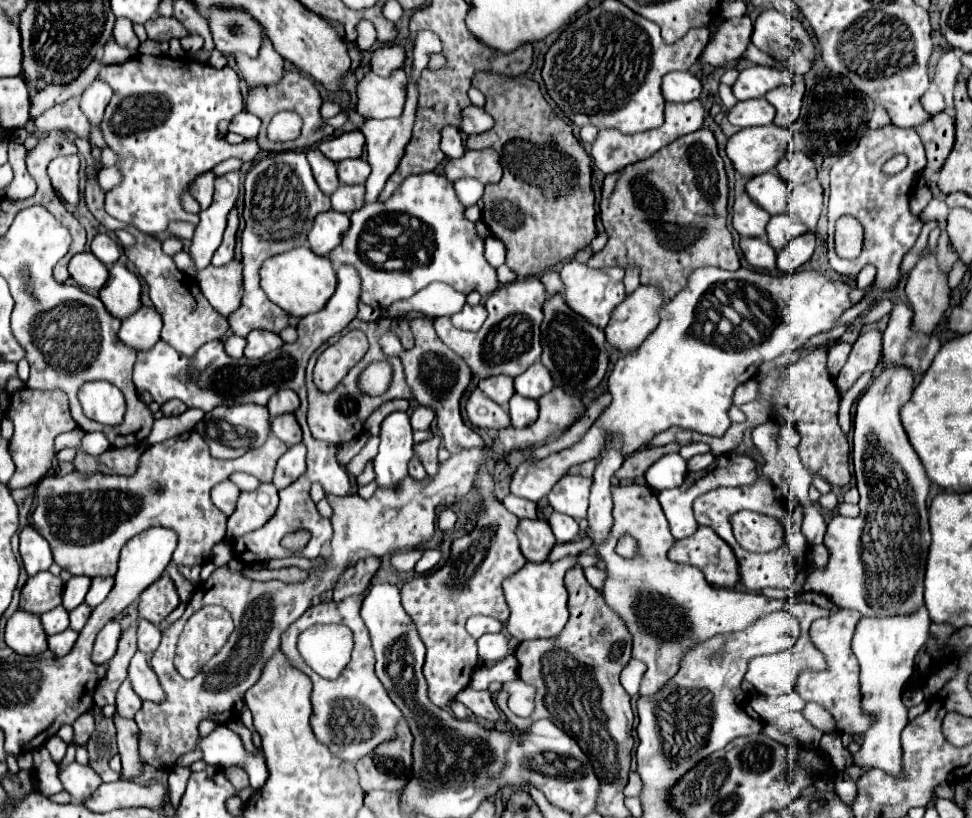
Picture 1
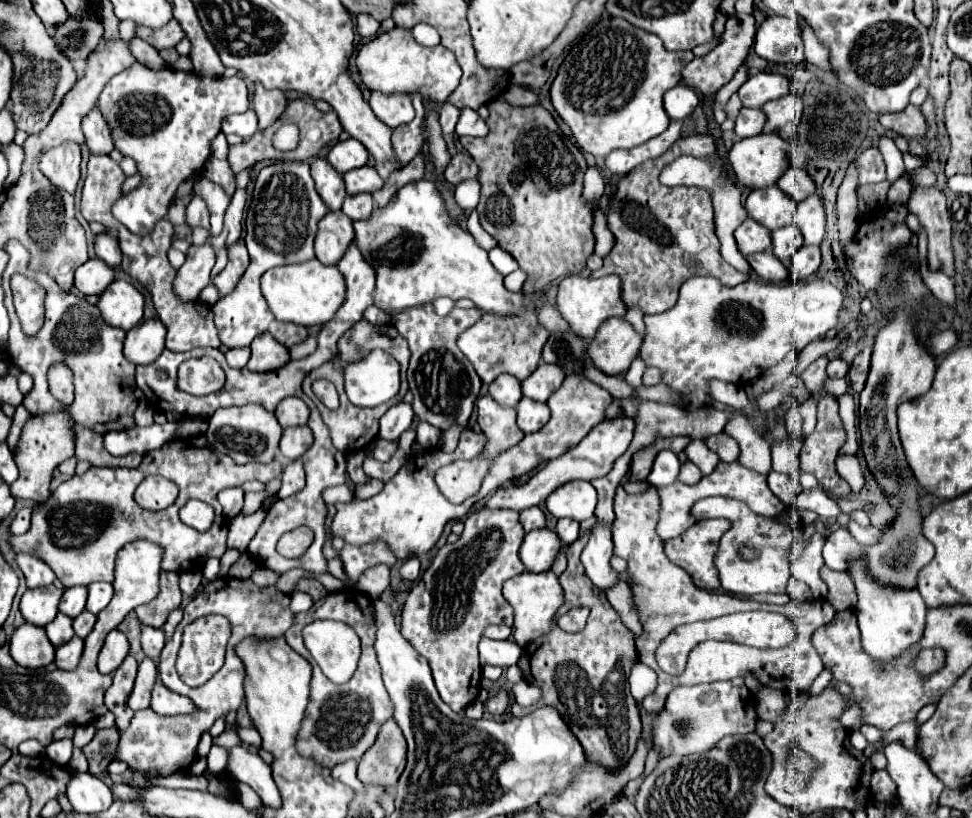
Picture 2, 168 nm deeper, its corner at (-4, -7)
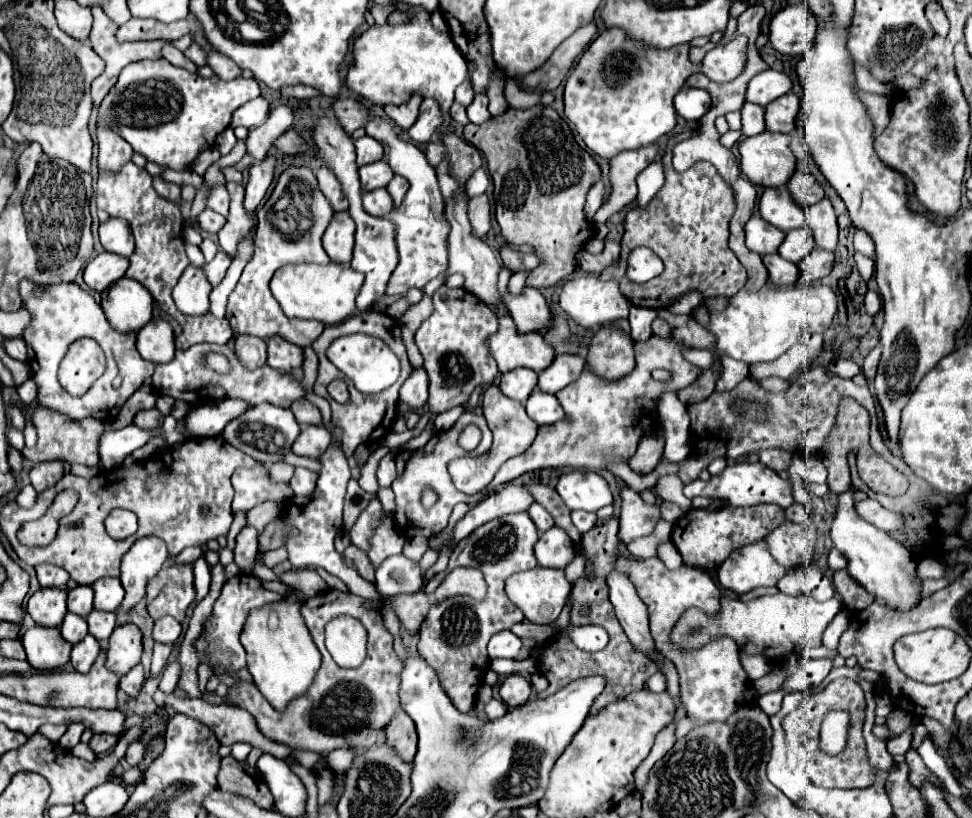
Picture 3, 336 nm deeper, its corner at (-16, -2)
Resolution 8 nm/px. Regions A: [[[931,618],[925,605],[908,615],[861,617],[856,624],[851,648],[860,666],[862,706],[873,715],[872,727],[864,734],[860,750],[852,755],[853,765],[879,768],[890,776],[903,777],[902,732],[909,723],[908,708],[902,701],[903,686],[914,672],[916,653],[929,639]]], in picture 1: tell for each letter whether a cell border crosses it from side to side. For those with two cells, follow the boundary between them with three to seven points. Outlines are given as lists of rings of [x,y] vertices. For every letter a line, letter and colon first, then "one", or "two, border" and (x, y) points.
A: one

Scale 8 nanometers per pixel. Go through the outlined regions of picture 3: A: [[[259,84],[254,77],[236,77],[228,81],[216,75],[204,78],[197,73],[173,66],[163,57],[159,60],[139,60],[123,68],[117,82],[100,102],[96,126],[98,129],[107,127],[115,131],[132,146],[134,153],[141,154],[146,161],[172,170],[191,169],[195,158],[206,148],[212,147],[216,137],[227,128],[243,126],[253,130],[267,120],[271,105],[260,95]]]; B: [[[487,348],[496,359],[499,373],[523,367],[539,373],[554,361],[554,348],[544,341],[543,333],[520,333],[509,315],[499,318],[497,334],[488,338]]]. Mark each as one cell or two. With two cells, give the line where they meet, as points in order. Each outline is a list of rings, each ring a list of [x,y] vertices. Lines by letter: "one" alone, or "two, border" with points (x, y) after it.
A: two, border (259, 95), (246, 101), (232, 113), (229, 122), (230, 126)
B: one

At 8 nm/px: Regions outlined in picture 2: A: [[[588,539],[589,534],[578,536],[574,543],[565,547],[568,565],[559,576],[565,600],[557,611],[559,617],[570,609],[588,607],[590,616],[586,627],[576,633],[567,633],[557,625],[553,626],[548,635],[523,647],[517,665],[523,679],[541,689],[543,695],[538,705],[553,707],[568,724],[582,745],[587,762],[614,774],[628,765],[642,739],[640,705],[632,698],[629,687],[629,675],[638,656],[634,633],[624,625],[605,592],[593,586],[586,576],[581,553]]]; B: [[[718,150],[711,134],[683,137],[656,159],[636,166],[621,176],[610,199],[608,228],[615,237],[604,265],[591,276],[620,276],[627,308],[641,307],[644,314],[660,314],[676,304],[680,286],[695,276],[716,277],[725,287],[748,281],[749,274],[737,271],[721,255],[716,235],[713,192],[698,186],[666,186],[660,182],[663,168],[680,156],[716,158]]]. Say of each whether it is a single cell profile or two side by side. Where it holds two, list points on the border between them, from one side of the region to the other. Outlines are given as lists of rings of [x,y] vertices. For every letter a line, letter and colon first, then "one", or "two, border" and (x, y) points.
A: one
B: one

